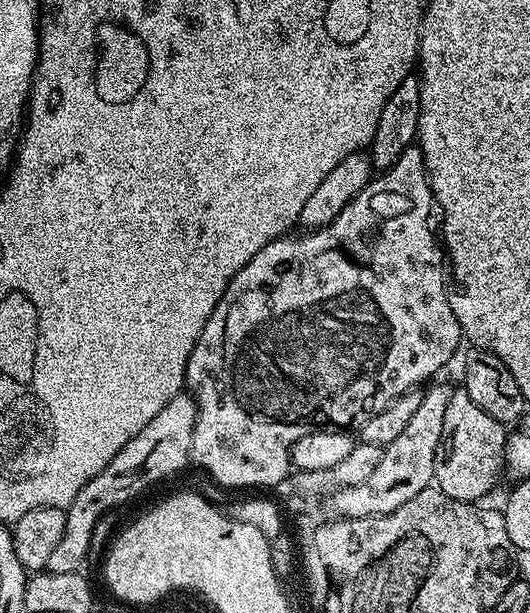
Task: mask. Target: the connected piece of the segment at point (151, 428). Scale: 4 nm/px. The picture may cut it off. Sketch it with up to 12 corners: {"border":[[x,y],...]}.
{"border":[[176,394],[66,509],[45,570],[79,572],[109,509],[191,464],[194,398]]}

